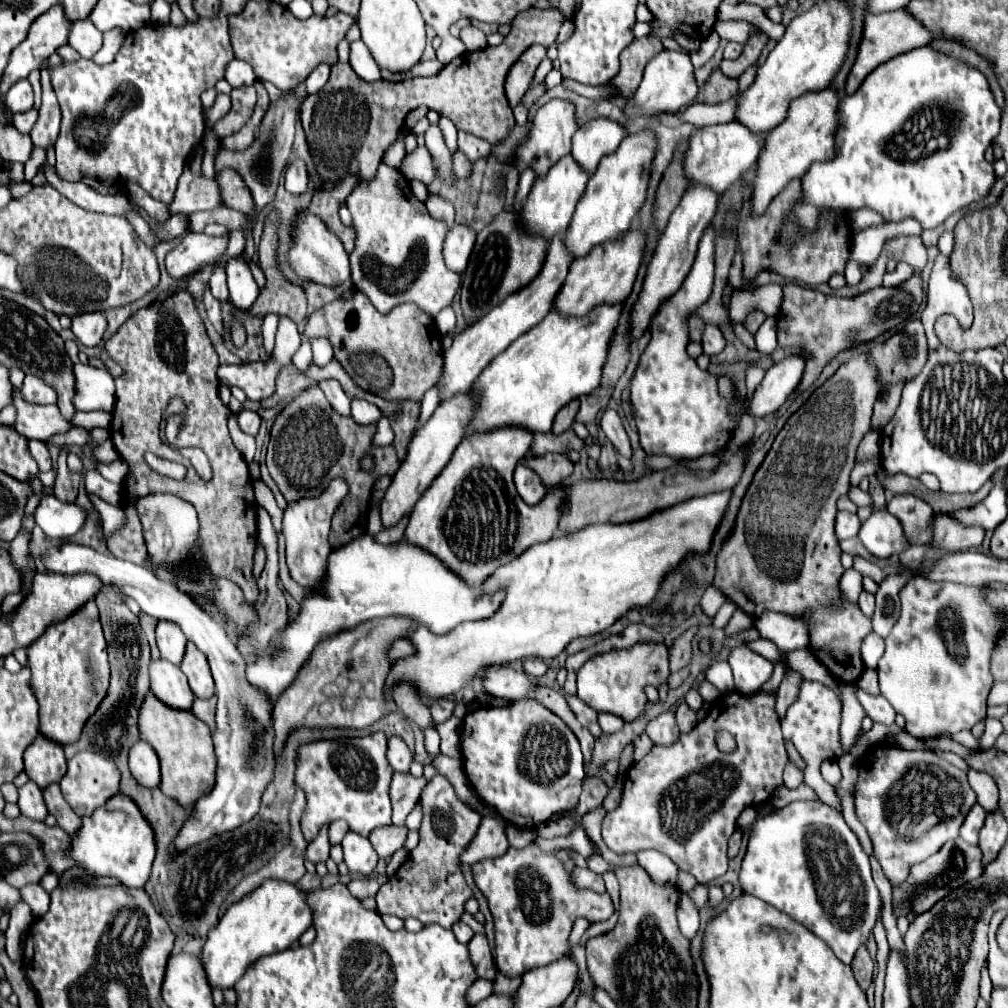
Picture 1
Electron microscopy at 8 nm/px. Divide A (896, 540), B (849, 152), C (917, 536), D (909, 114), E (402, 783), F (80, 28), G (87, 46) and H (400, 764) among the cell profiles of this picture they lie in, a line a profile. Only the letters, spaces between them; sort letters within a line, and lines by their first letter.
A
B D
C
E
F G
H

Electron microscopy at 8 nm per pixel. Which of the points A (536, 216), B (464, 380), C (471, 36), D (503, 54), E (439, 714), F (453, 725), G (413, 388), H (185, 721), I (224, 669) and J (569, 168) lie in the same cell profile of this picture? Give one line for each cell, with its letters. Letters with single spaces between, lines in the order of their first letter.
A J
B
C
D
E
F
G
H
I

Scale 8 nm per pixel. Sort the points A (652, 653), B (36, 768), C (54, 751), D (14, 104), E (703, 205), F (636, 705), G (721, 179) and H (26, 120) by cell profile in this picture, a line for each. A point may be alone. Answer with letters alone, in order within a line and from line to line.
A F
B C
D
E
G
H

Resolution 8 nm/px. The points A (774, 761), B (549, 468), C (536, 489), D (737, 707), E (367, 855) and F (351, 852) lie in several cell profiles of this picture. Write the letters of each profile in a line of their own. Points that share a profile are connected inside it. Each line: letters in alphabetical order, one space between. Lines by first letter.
A D
B
C
E F

